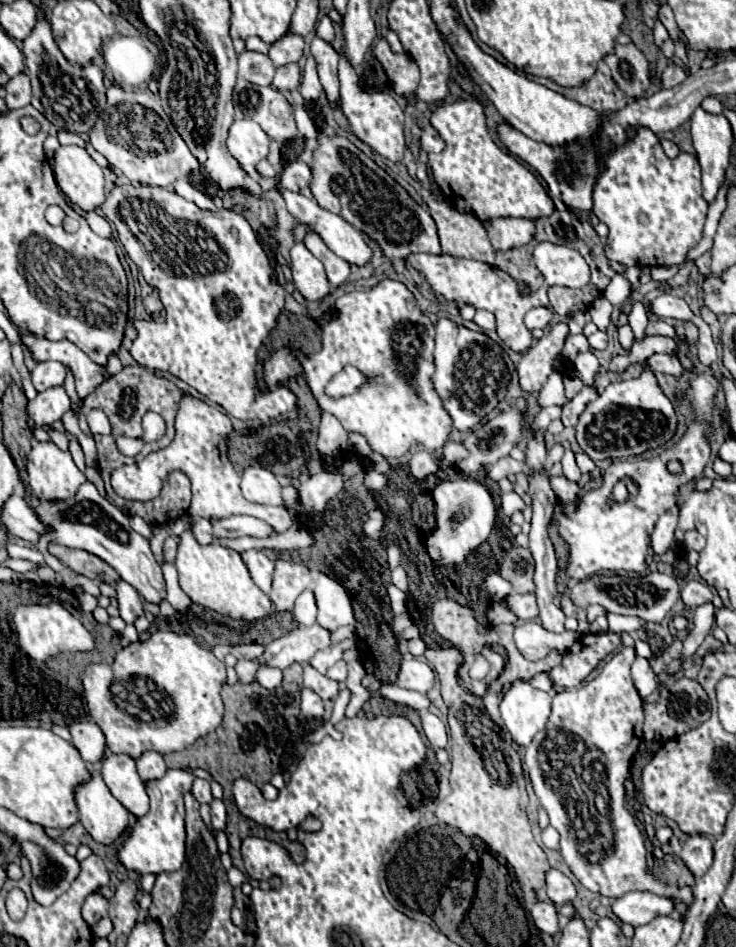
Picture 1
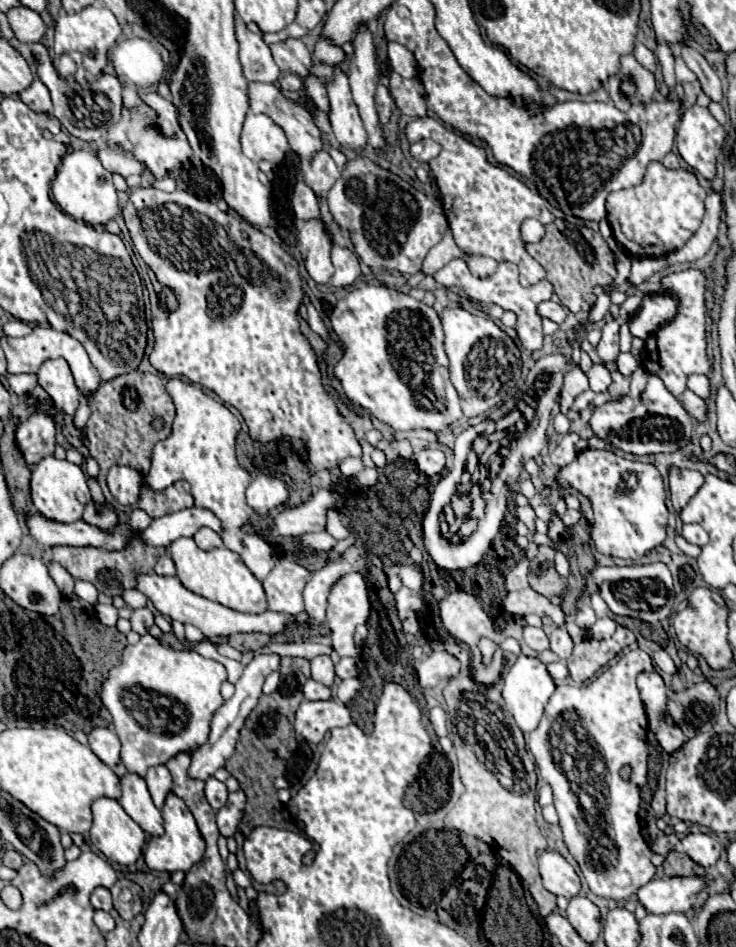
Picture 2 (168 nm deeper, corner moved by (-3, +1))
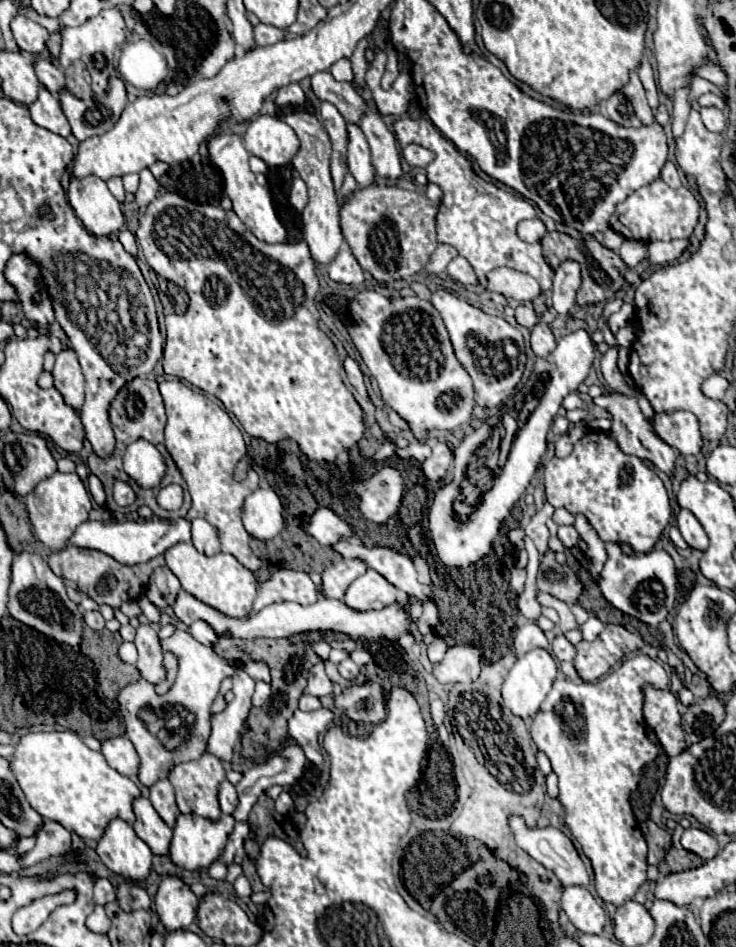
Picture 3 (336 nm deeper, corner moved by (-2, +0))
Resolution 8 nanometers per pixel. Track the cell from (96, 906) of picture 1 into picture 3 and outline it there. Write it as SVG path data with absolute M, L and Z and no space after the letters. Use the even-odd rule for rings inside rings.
M97 879L93 893L95 893L95 903L97 903L97 905L105 905L105 903L109 903L111 899L115 899L115 889L113 889L113 885L109 883L109 879Z

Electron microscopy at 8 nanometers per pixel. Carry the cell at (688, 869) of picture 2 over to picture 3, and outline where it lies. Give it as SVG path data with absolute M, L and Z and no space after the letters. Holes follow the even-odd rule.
M677 841L675 845L669 849L669 853L665 855L663 863L659 865L661 871L665 873L675 873L675 871L685 871L685 869L693 869L693 867L699 867L703 863L701 857L697 857L695 853L691 851L685 851Z

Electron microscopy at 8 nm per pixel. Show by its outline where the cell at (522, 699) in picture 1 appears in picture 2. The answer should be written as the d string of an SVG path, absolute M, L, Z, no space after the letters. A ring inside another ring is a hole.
M518 656L516 664L510 668L510 672L506 674L504 678L504 690L502 690L502 696L504 696L504 702L506 702L506 708L508 712L512 714L516 726L524 732L524 734L530 734L532 730L536 730L540 718L542 718L542 712L544 712L544 706L548 702L548 698L552 696L554 692L554 682L546 670L546 666L538 660L538 658L528 658L528 656Z

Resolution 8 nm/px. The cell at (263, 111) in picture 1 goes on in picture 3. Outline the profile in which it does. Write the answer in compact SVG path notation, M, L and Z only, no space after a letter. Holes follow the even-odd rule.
M289 111L289 113L285 113L283 119L285 119L287 125L293 127L293 131L297 133L297 137L301 141L301 149L293 159L293 167L297 169L297 173L301 175L301 179L309 187L309 203L301 213L303 215L305 241L311 249L313 259L319 261L323 267L327 267L331 263L331 259L337 255L337 251L343 243L343 235L341 235L341 227L339 227L341 203L337 199L333 179L331 179L331 171L329 171L331 141L329 141L327 131L323 129L321 121L315 115L309 115L307 111Z

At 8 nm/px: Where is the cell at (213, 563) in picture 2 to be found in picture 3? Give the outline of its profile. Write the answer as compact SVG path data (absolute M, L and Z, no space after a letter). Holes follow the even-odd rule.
M175 543L165 551L165 563L171 573L181 581L181 587L193 595L195 599L203 601L205 605L217 609L227 617L247 617L251 605L257 595L257 581L247 567L243 567L233 555L217 553L213 557L201 555L193 543Z

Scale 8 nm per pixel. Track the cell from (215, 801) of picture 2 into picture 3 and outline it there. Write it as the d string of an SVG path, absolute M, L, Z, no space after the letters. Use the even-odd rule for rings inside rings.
M227 779L221 783L221 791L219 791L219 803L221 803L221 811L223 815L231 815L239 803L237 799L237 791L235 785L229 783Z

